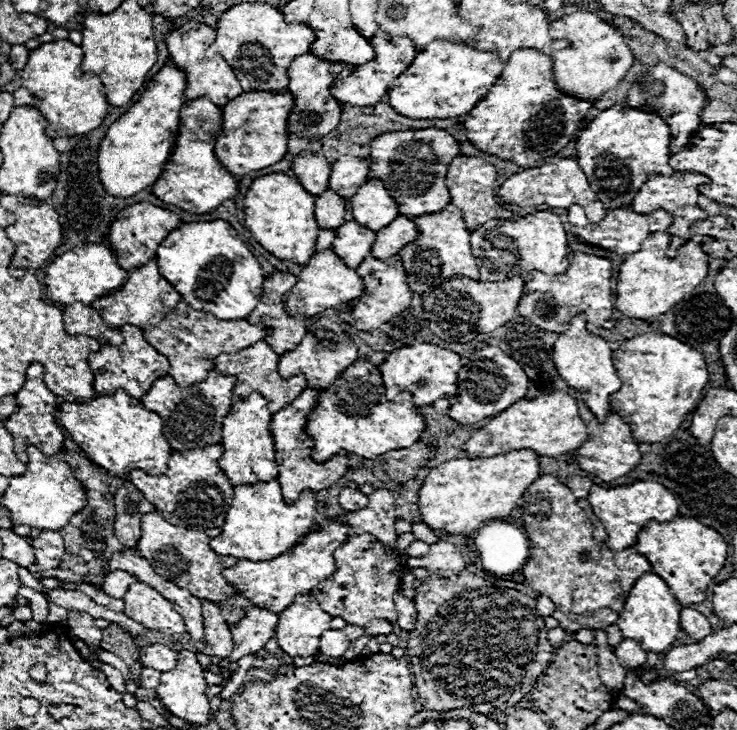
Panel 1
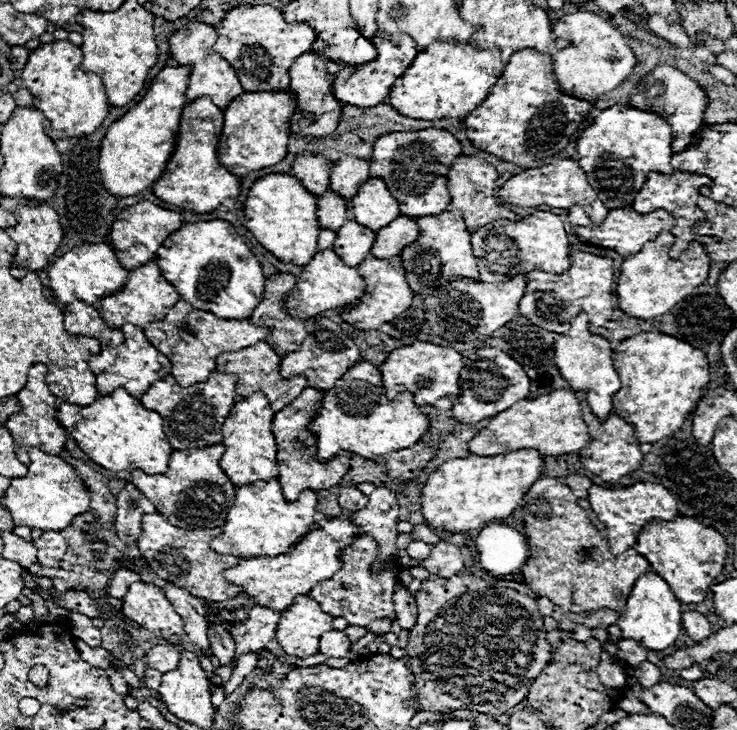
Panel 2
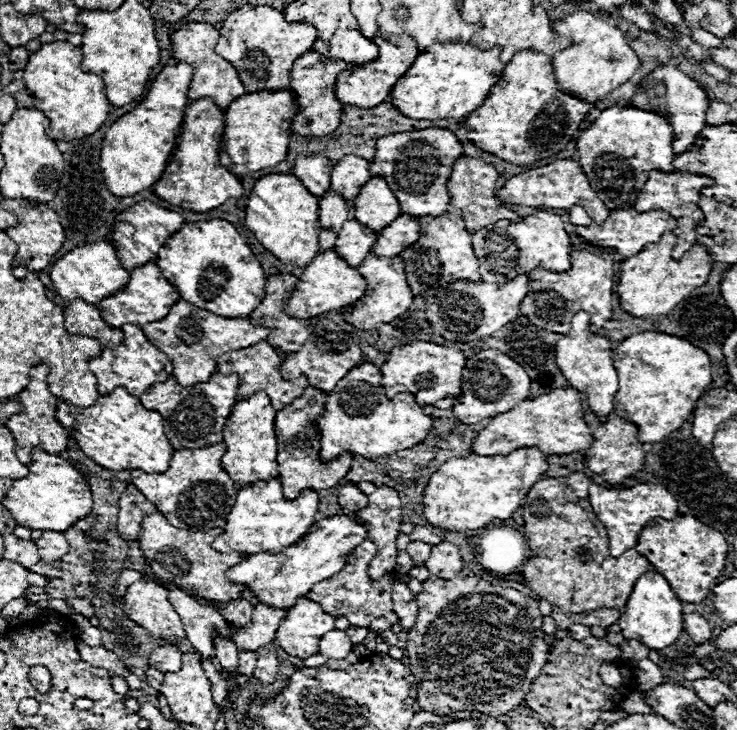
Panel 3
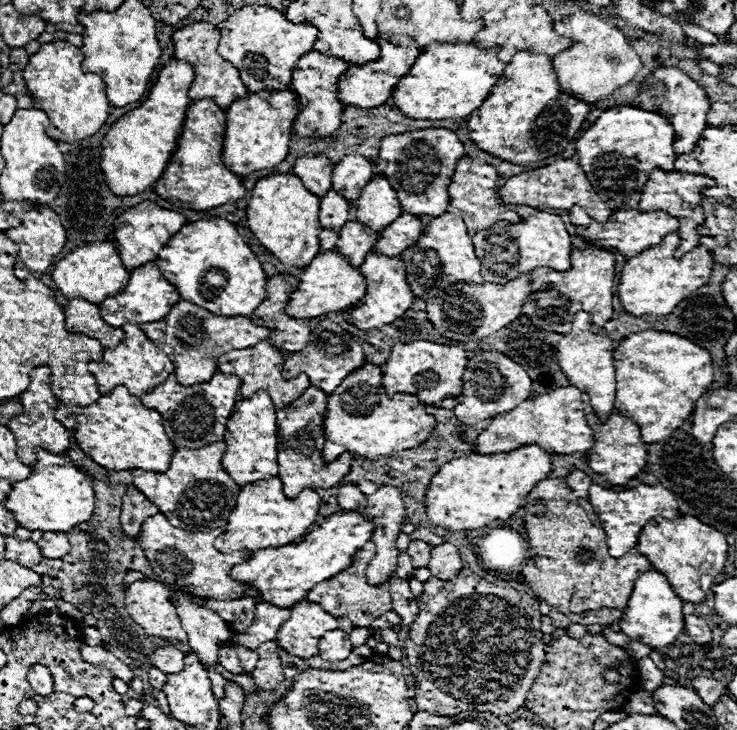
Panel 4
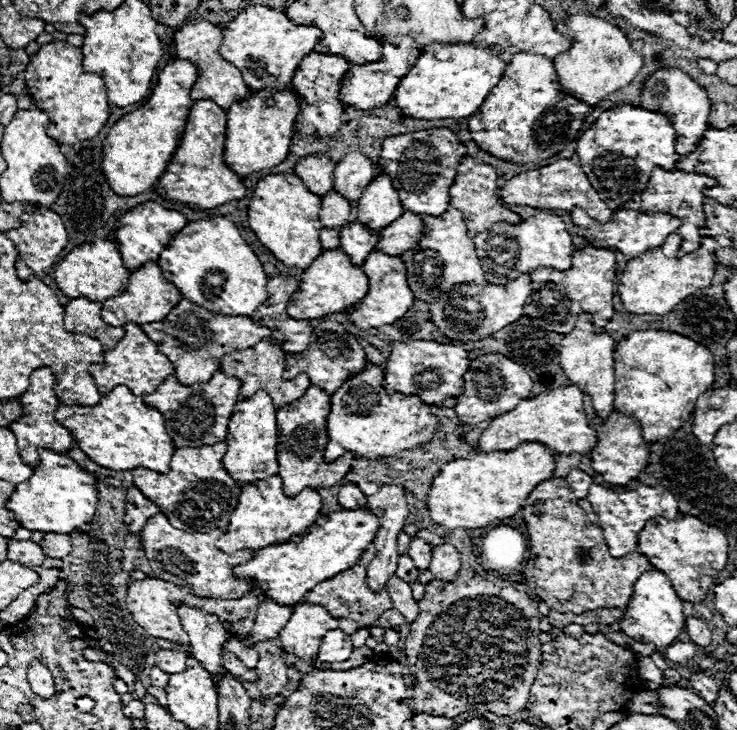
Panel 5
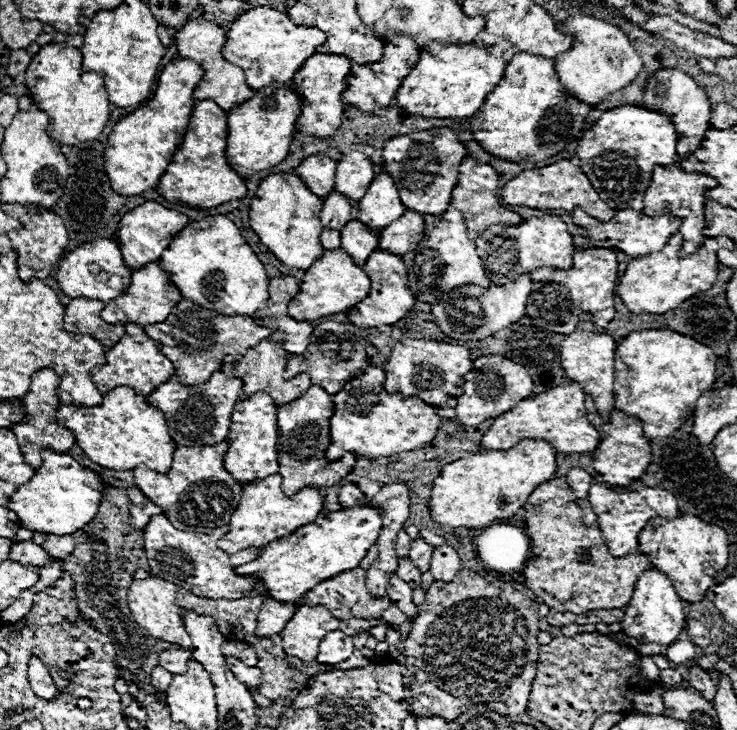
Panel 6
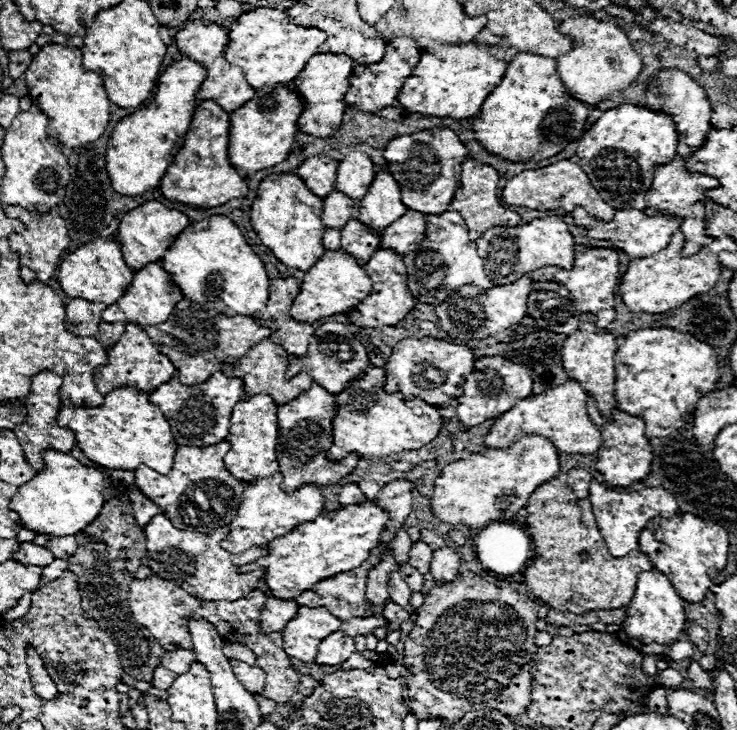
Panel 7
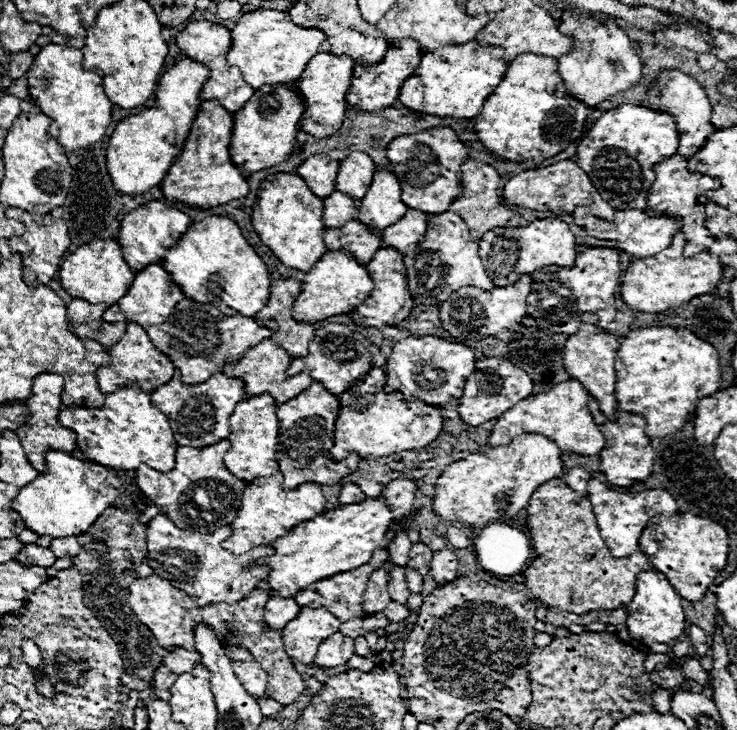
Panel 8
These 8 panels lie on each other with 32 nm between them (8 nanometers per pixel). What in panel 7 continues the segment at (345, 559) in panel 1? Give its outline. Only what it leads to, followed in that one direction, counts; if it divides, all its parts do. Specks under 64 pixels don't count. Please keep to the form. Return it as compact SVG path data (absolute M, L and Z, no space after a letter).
M374 548L360 564L360 568L354 568L352 572L342 572L340 576L332 576L332 580L322 580L316 584L316 588L310 588L308 592L302 592L298 604L320 604L328 608L338 620L350 620L354 616L358 618L370 618L378 616L380 608L370 606L366 600L366 574L374 566L374 562L380 558L380 550Z

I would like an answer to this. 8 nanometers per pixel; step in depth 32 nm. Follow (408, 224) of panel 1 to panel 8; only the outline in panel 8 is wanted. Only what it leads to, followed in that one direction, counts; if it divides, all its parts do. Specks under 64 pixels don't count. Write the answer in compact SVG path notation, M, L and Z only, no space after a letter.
M408 210L402 220L382 230L382 248L396 248L400 254L414 252L424 240L428 216L424 212Z

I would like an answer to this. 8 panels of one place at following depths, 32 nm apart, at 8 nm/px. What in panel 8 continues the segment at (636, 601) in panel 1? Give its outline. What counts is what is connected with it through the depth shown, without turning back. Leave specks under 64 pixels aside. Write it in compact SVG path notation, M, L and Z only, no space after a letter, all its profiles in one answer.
M656 570L650 572L640 572L640 576L636 578L636 592L632 602L626 606L628 618L624 622L624 626L628 628L630 638L638 640L640 644L648 646L652 642L660 642L660 644L670 644L672 640L676 640L684 628L686 628L686 618L684 618L684 608L682 608L682 598L676 594L676 590L672 588L672 584L668 582L668 578Z

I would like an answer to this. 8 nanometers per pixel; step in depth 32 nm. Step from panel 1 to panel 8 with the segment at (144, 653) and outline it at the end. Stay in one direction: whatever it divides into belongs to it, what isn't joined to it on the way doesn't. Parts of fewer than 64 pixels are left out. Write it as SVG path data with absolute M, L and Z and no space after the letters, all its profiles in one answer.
M176 648L162 658L162 666L170 668L170 672L176 672L176 674L184 674L184 672L192 670L194 664L200 664L198 652L190 652L184 648Z

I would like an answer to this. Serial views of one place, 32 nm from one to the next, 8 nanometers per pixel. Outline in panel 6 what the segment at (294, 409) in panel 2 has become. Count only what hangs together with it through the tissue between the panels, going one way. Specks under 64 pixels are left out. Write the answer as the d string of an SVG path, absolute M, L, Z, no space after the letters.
M312 384L300 398L290 404L278 406L278 424L280 424L280 448L278 448L278 474L282 476L282 492L286 496L294 496L304 486L312 488L328 488L338 484L346 474L352 472L356 462L354 454L346 454L336 462L324 460L324 452L330 444L330 428L328 420L332 416L332 396Z

